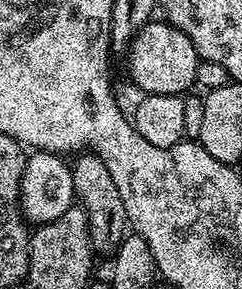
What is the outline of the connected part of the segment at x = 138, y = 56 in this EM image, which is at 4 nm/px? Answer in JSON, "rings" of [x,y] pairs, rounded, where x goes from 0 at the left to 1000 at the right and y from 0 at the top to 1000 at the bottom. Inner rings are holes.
{"rings":[[[628,66],[541,138],[541,163],[517,183],[541,277],[579,304],[579,322],[612,332],[698,325],[756,332],[785,304],[810,301],[814,228],[826,201],[798,145],[748,104],[731,104],[669,66]]]}

